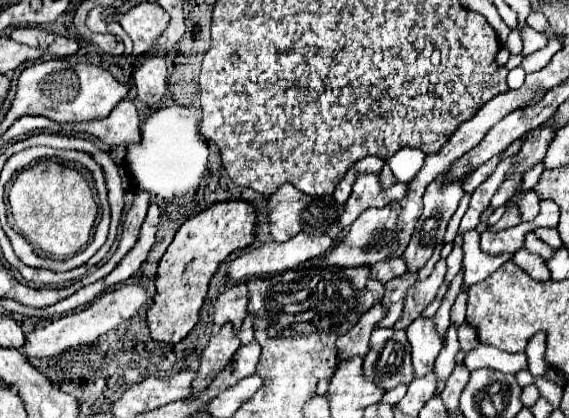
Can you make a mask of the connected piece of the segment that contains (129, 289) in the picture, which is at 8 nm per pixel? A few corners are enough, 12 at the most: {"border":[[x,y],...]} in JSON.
{"border":[[140,284],[102,294],[88,308],[32,330],[20,352],[56,356],[94,342],[148,308]]}

